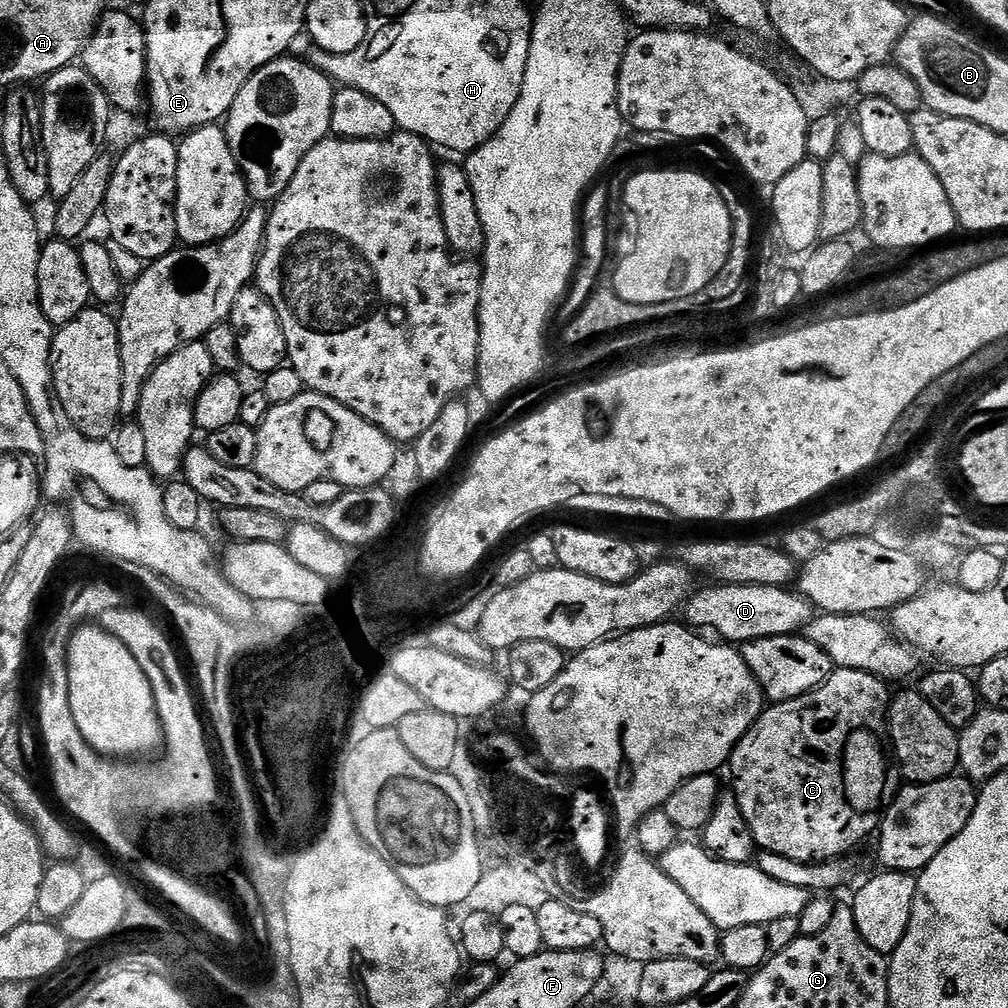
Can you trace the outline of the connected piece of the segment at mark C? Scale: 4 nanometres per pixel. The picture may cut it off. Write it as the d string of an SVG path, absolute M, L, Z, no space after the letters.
M836 668L828 677L825 684L819 684L812 692L805 696L799 696L793 700L787 700L781 704L772 704L765 707L757 718L752 729L736 743L736 749L732 752L730 769L732 768L732 788L738 806L742 810L742 818L750 826L750 834L754 834L754 842L757 849L764 849L774 854L784 855L796 862L819 863L841 859L848 854L854 846L866 839L878 826L880 812L891 796L890 772L888 760L884 756L882 738L887 731L888 710L890 707L889 685L878 676L871 676L862 670L850 670L849 668Z

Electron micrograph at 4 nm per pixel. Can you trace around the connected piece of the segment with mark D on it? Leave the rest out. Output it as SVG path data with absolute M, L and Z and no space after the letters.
M720 584L693 591L686 601L687 623L693 629L709 628L721 641L743 646L749 640L791 636L810 623L814 615L812 604L799 591L785 586L758 586L757 584Z

